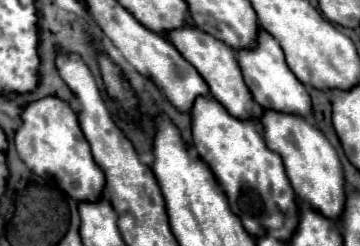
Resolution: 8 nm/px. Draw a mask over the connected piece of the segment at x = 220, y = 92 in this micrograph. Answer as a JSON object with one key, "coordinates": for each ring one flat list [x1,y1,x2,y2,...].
{"coordinates":[[184,26,178,30,172,30,166,34,166,38,178,48,178,52,200,72,200,76,208,82,210,92,216,100,220,100,220,104,224,104,224,108,240,118,240,120,248,120,254,116,254,100,252,96,248,96,248,86,244,84,244,78,240,76,240,68,236,68,236,52,232,48,228,48,224,42,216,40,214,36,202,32,196,26]]}

